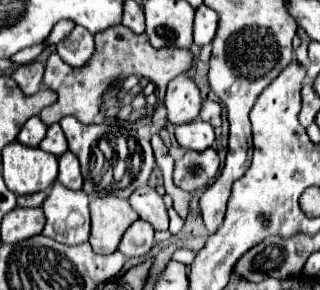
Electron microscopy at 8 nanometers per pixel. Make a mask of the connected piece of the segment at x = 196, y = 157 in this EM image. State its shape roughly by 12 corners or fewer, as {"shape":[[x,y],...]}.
{"shape":[[215,149],[185,151],[173,181],[183,191],[213,183],[219,171]]}

